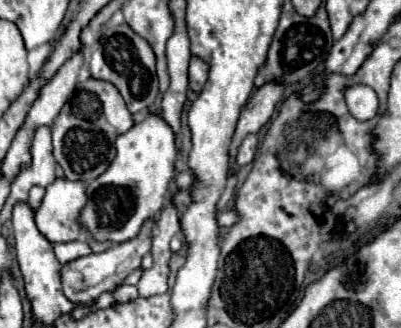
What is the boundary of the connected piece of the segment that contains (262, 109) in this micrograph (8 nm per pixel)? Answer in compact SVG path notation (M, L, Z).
M269 82L267 86L261 86L253 94L253 98L247 102L247 106L241 110L239 122L237 122L237 128L235 128L231 146L229 146L229 172L227 172L227 176L235 176L237 170L239 170L239 166L235 162L235 156L237 156L237 148L241 146L243 138L249 132L259 132L261 126L269 122L281 94L283 94L283 86L279 86L275 82Z

